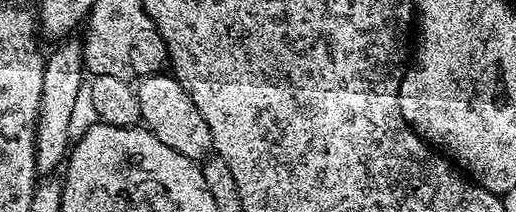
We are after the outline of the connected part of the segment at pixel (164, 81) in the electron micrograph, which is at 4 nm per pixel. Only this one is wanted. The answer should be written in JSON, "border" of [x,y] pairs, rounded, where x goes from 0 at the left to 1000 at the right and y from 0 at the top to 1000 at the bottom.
{"border":[[[329,344],[291,349],[267,392],[269,467],[273,472],[273,575],[283,608],[312,660],[312,679],[328,679],[335,717],[351,717],[351,736],[393,755],[411,722],[409,627],[405,585],[390,528],[382,528],[382,491],[359,434],[359,415]]]}

